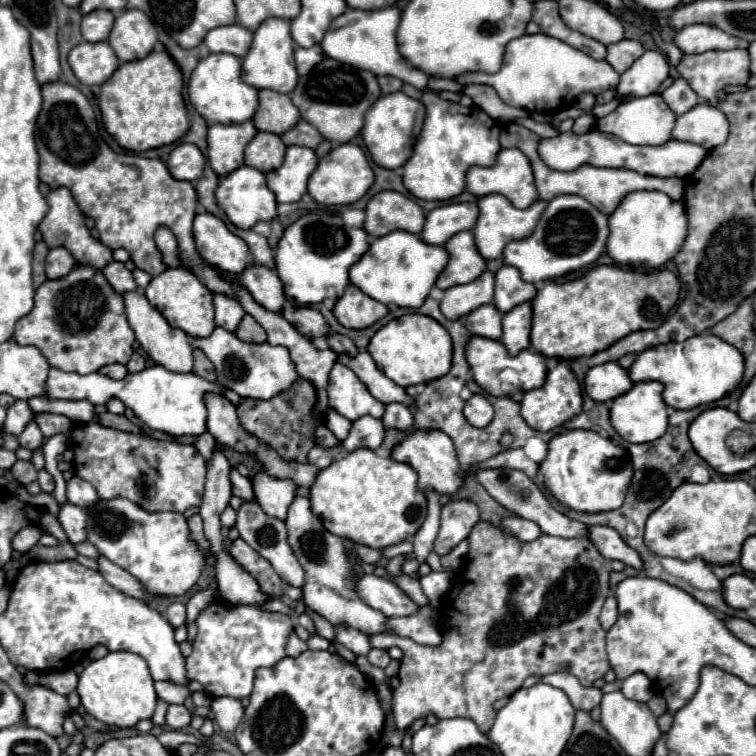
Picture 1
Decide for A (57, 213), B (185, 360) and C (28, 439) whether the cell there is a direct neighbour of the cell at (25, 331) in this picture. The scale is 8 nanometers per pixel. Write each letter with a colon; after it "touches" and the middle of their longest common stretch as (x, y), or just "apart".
A: touches (89, 265)
B: touches (127, 318)
C: apart

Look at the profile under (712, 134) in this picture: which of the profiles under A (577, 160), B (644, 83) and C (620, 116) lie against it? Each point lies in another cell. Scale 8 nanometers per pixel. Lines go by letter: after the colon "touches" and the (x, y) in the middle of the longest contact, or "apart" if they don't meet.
A: touches (691, 143)
B: apart
C: touches (673, 127)

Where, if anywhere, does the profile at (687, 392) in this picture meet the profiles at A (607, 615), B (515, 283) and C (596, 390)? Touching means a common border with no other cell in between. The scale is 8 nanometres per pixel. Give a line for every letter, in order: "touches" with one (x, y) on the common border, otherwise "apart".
A: apart
B: apart
C: touches (629, 377)

